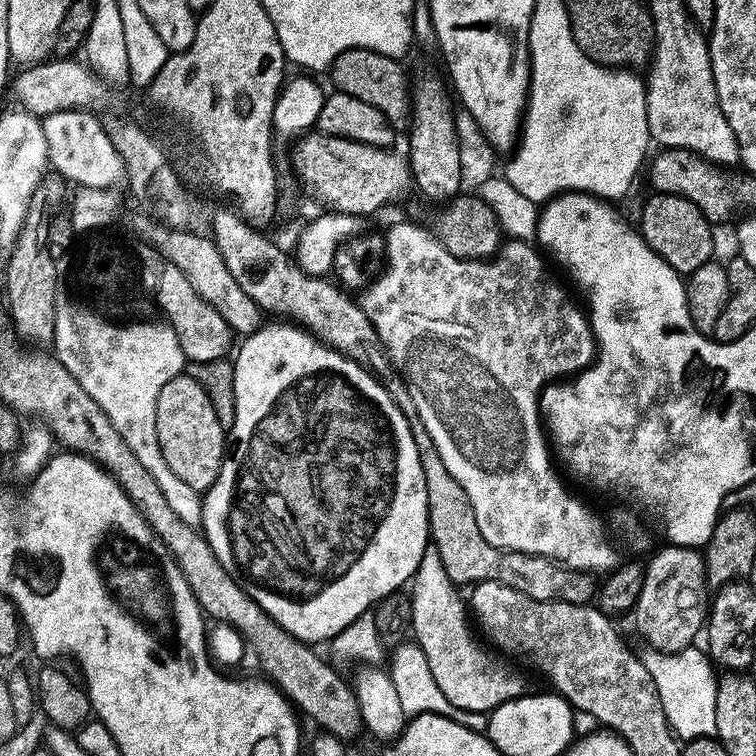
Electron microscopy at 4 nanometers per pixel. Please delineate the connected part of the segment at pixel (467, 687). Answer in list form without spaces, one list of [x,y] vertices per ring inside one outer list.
[[[430,546],[410,588],[414,640],[426,654],[426,662],[430,662],[430,674],[434,674],[438,690],[453,708],[491,714],[512,700],[521,700],[529,691],[528,684],[522,673],[511,668],[513,665],[507,659],[491,656],[476,641],[477,633],[470,623],[470,608],[465,597],[464,600],[460,597],[460,592],[450,574],[446,574],[438,550]]]

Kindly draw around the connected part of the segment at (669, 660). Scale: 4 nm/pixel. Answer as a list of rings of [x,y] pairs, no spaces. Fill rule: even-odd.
[[[693,646],[676,653],[660,653],[654,650],[650,655],[645,655],[644,661],[654,678],[663,712],[675,735],[684,742],[717,737],[719,679],[711,657],[701,647]]]

